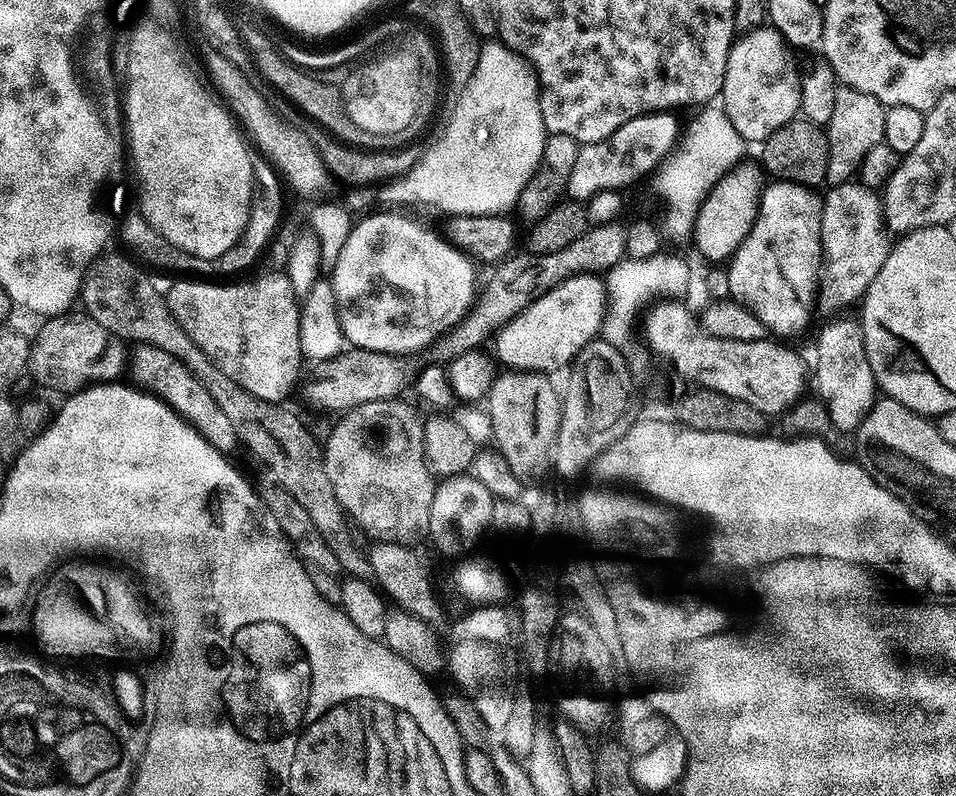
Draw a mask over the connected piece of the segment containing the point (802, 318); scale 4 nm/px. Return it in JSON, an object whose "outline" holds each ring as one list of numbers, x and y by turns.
{"outline":[[772,180,764,189,750,234,746,234,742,246,738,246,727,265,731,299,750,309,773,337,796,336,799,332,806,331,812,320,812,311,817,311,824,262,820,241,823,210,824,202,819,191,810,189,805,184]]}

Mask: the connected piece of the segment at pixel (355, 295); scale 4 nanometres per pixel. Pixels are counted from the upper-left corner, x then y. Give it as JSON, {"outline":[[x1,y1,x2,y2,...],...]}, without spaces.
{"outline":[[376,212,365,220,357,219,352,226,350,238,346,238,346,246,342,246,342,254,338,254,338,262,330,270,330,283,336,299,336,310,340,316,340,326,344,331,344,339,351,347,365,348,375,352,389,352,395,356,408,356,412,352,423,353,428,345,433,344,443,332,449,332,465,316,478,295,476,272,473,261,448,243,437,231,424,230,418,223,404,217,394,216,386,212]]}

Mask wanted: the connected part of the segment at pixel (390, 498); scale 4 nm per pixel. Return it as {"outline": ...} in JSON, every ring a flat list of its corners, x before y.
{"outline":[[404,398,366,402,350,408,339,417,322,451,325,473,337,495,338,502,350,517,351,523,369,532,373,541,415,545,415,540,427,533,430,526,430,506,438,483,437,477,424,458,424,420]]}

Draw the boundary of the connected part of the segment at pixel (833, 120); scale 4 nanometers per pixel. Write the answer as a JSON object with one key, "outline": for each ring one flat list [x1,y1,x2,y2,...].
{"outline":[[841,86,834,101,834,110,826,126,828,133,828,169,826,181,829,185,849,183,859,173,862,158,874,150,874,146,884,143,886,130,886,106,874,98,874,94,862,94]]}

